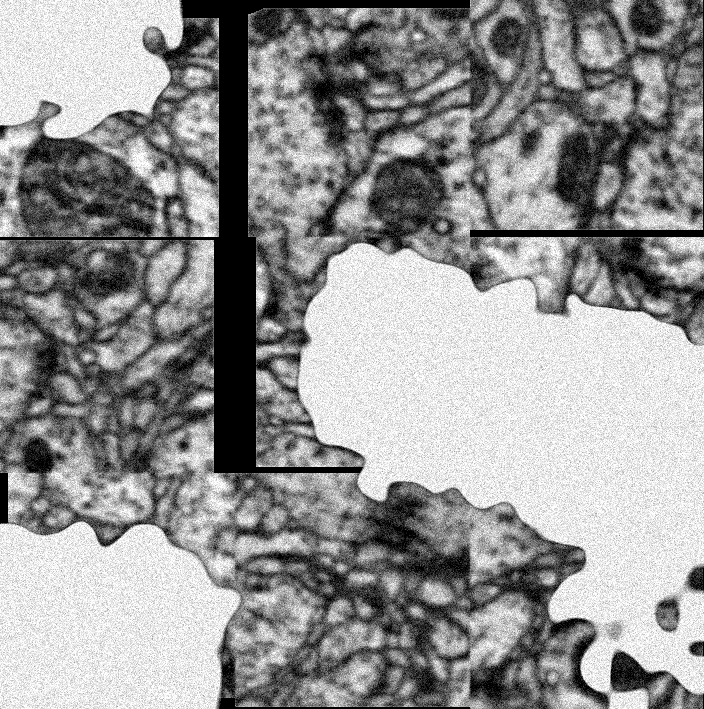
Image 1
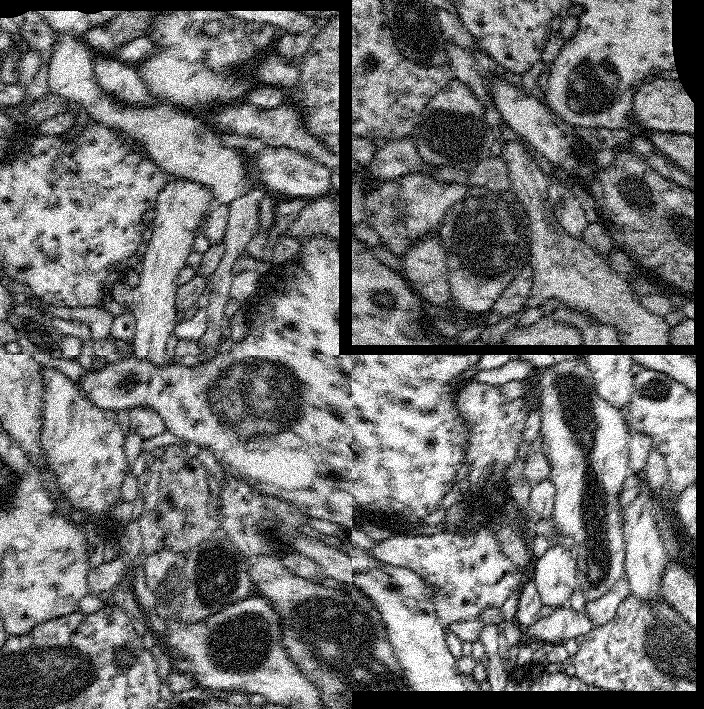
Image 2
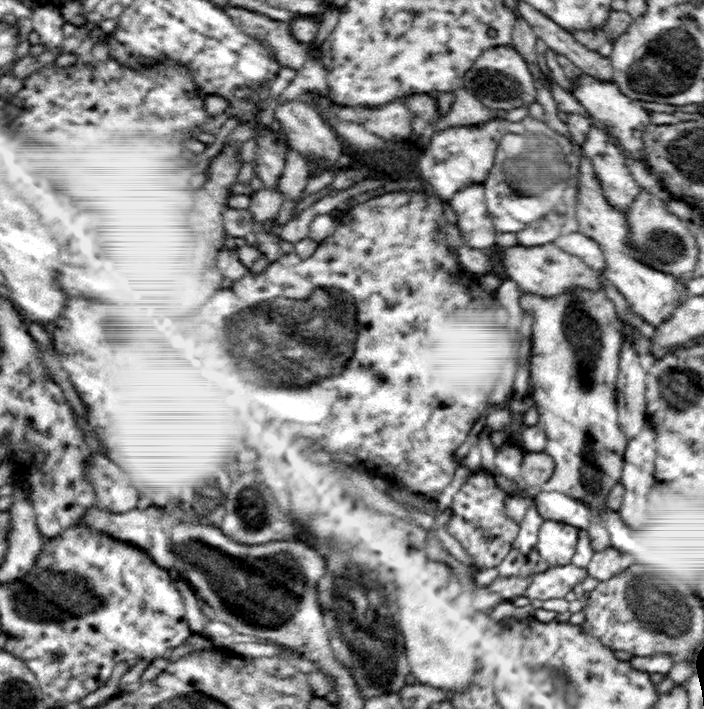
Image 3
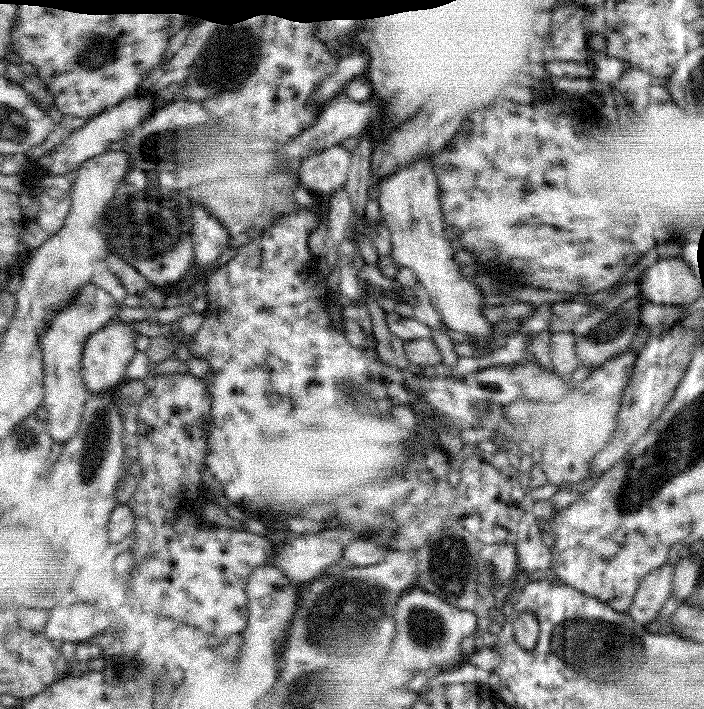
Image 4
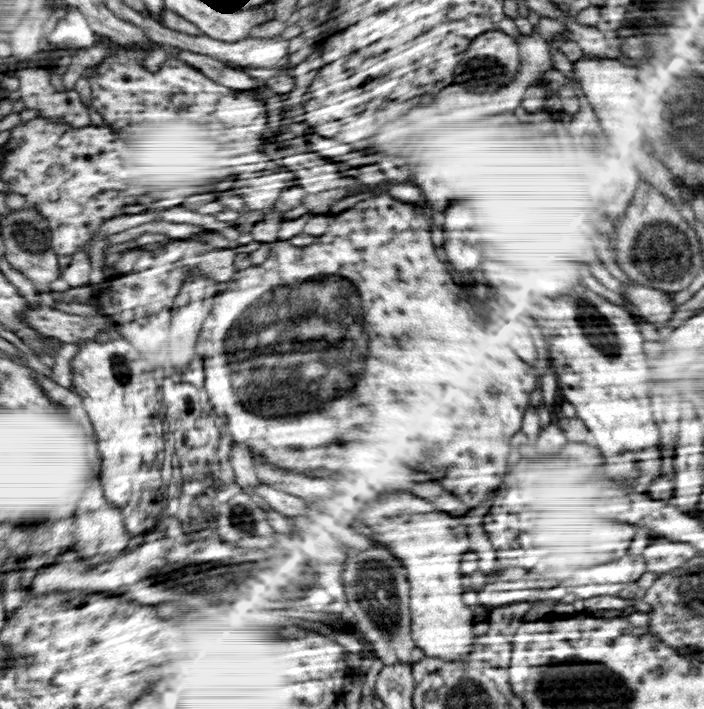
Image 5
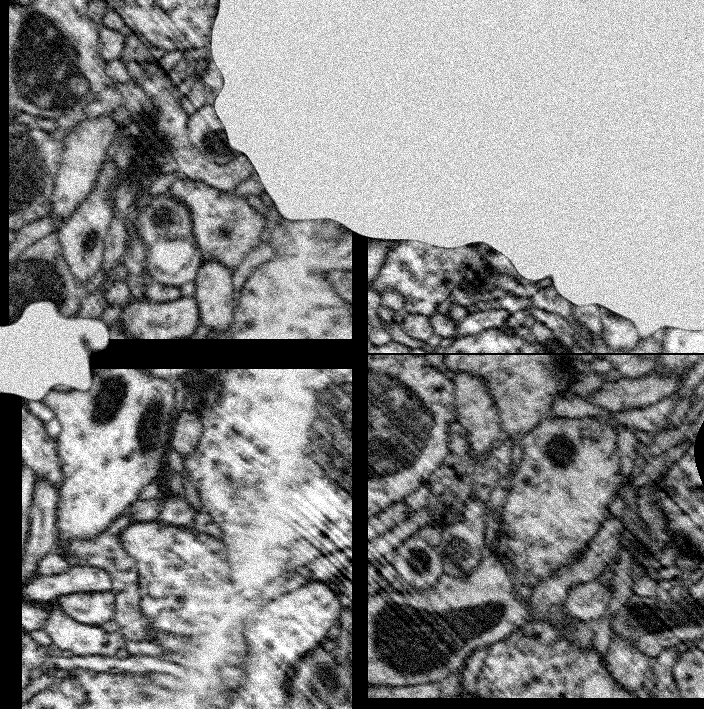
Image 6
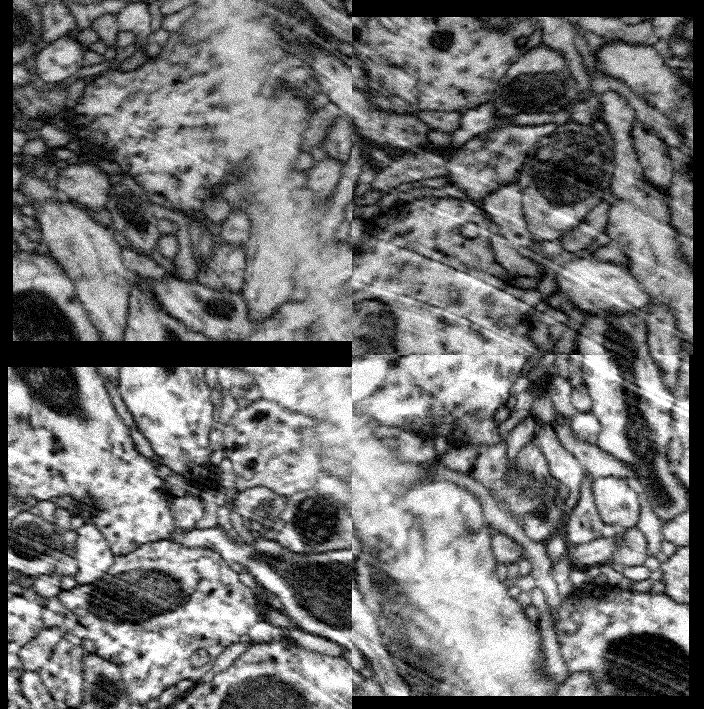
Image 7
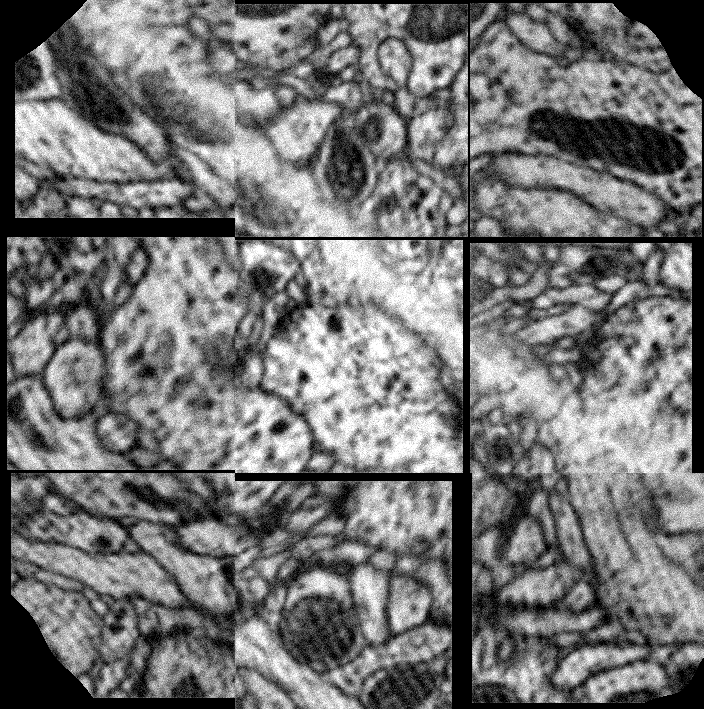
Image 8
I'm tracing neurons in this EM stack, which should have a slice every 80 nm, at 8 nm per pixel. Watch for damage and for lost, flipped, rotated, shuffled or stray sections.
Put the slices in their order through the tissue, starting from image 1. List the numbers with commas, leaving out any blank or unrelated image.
1, 6, 5, 3, 7, 2, 4, 8

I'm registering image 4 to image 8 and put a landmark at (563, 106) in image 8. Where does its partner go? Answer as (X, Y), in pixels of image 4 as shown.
(650, 507)

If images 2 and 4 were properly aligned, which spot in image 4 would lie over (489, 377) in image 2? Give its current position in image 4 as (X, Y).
(165, 375)

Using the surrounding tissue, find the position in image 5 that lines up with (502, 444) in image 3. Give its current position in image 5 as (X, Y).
(546, 432)

